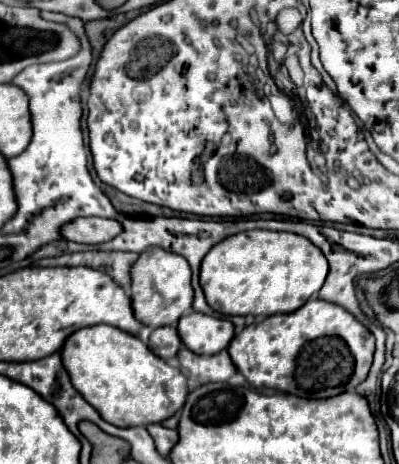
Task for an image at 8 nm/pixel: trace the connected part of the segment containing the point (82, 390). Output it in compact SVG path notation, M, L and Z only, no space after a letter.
M89 326L77 330L67 338L61 356L75 390L79 390L79 394L103 416L105 422L111 422L121 428L161 424L183 408L183 402L189 394L187 378L181 374L179 368L169 366L165 360L155 356L137 336L121 332L115 326Z

